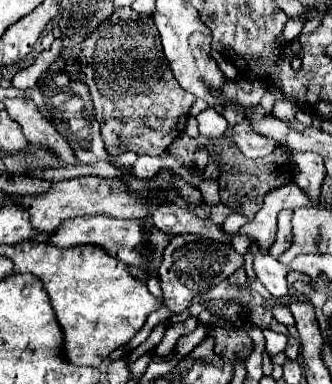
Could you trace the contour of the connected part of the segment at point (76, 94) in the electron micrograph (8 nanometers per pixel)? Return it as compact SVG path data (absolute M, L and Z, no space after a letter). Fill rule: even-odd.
M60 69L60 71L54 71L54 73L42 75L38 79L38 87L40 87L42 95L46 97L52 125L70 143L70 147L74 149L74 153L78 157L78 163L90 165L90 163L108 159L108 151L104 149L104 141L102 141L102 133L100 133L100 123L98 123L98 119L94 115L94 107L92 107L88 85L82 79L74 81L64 69Z

